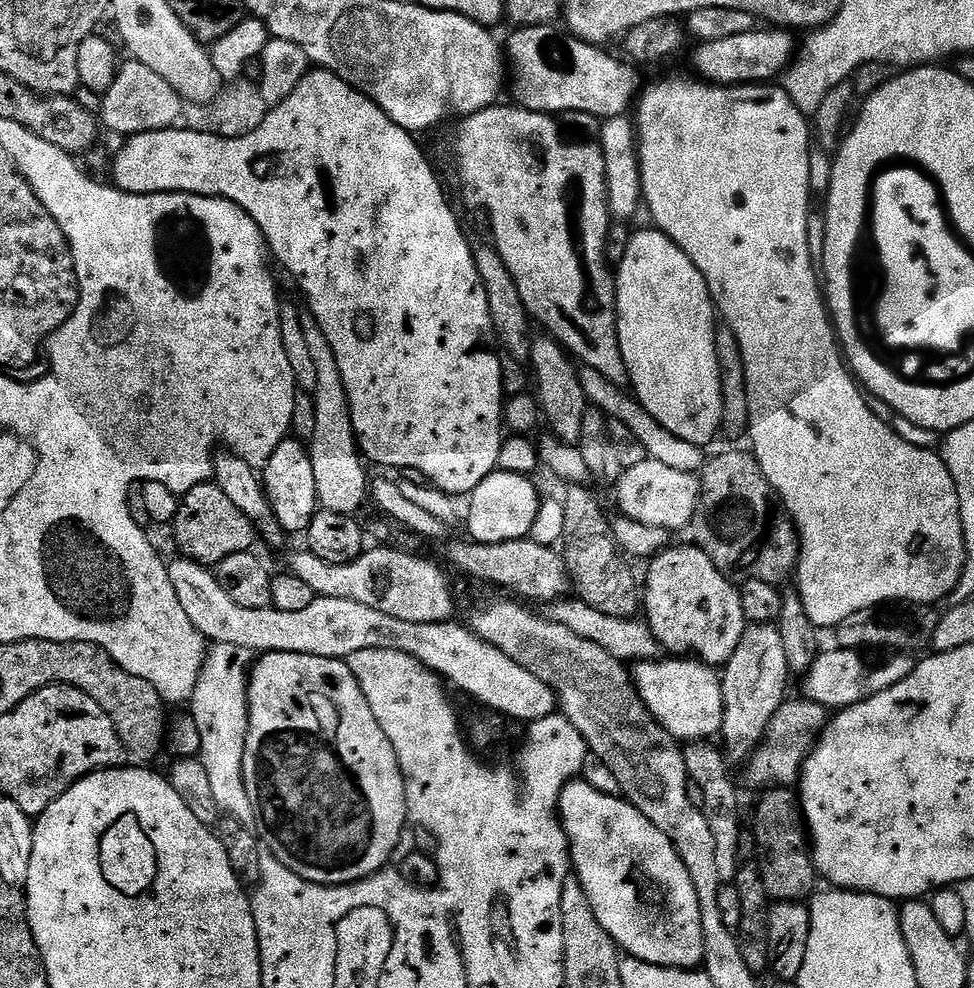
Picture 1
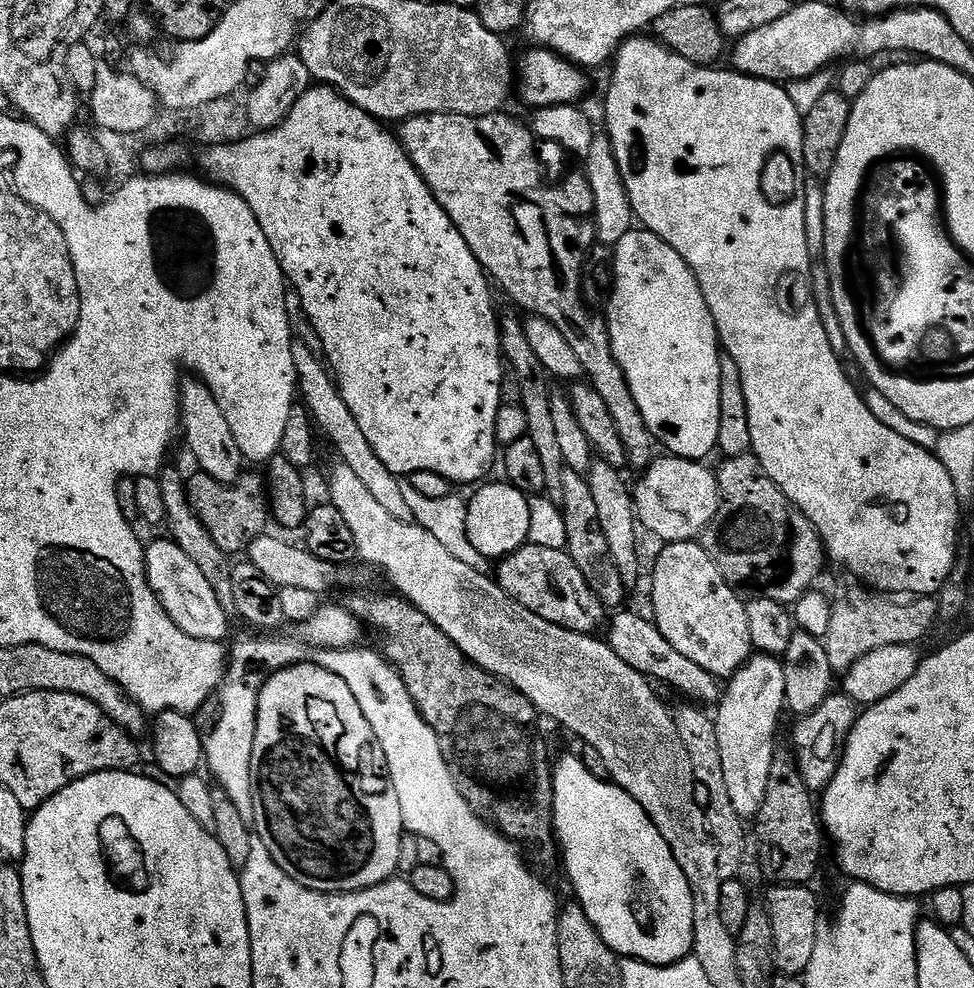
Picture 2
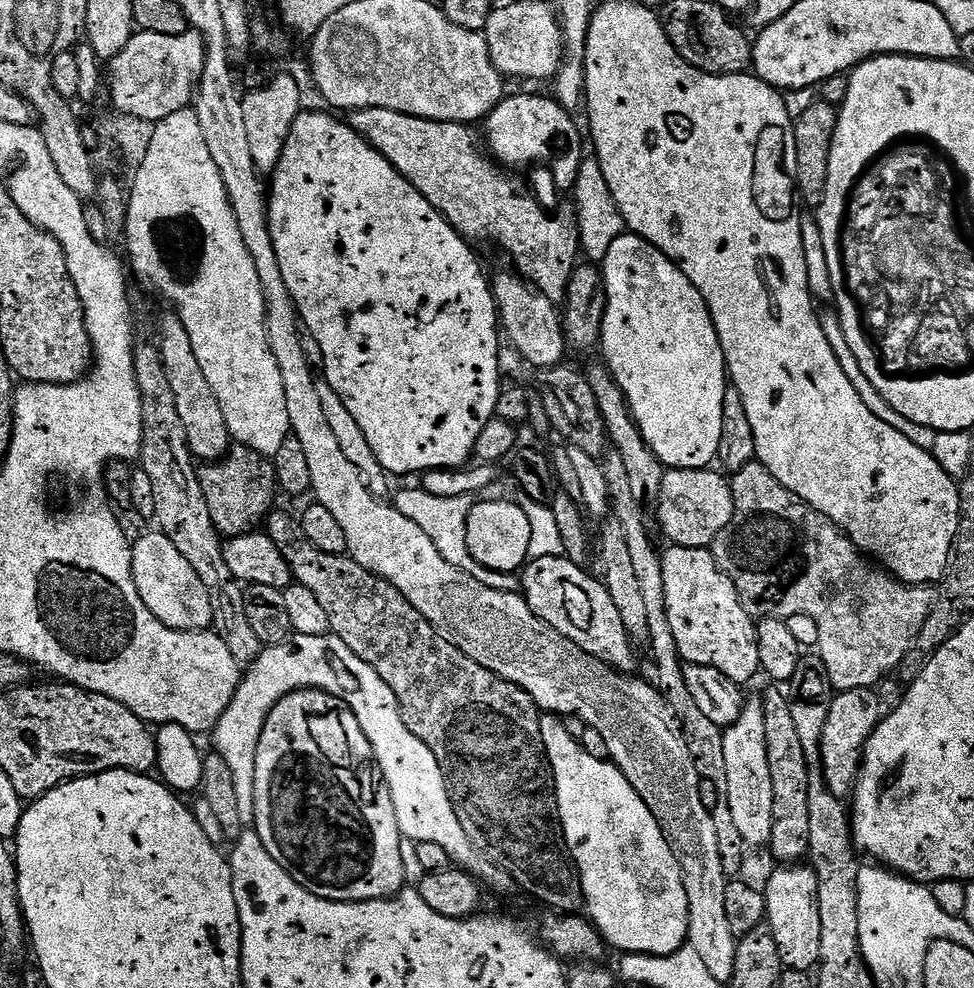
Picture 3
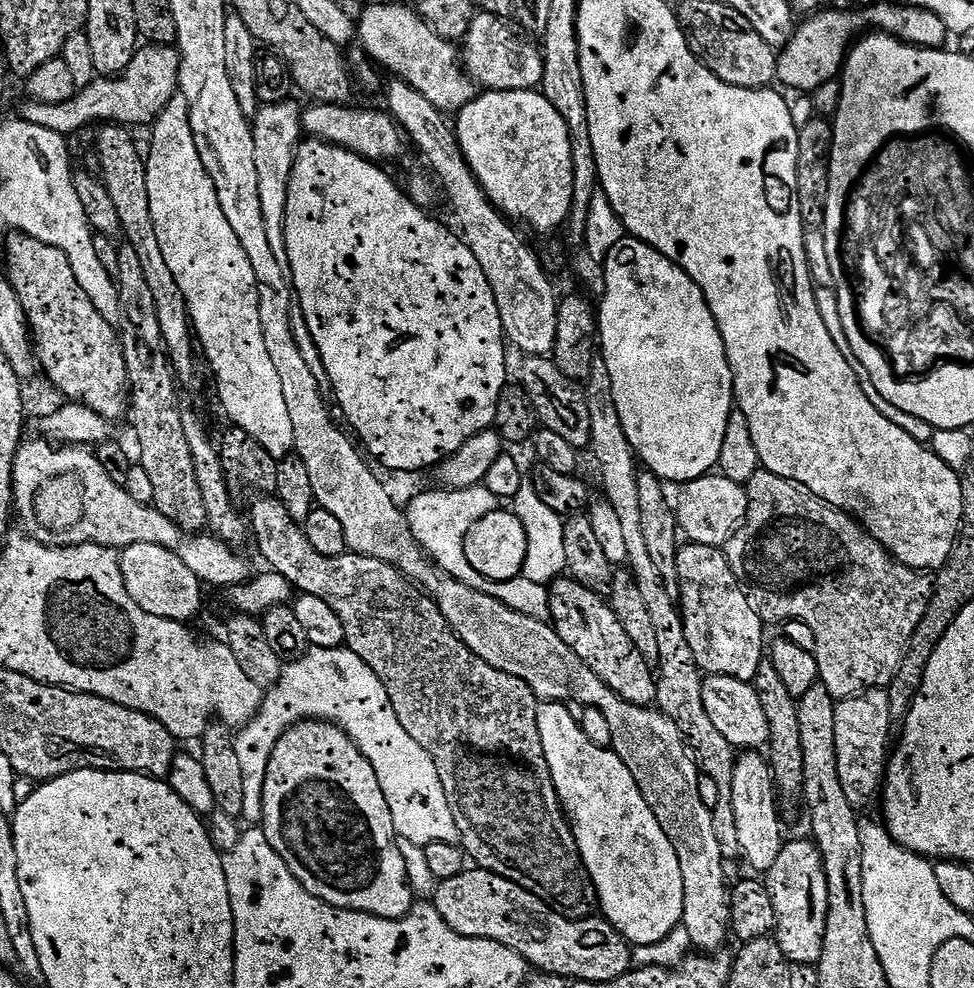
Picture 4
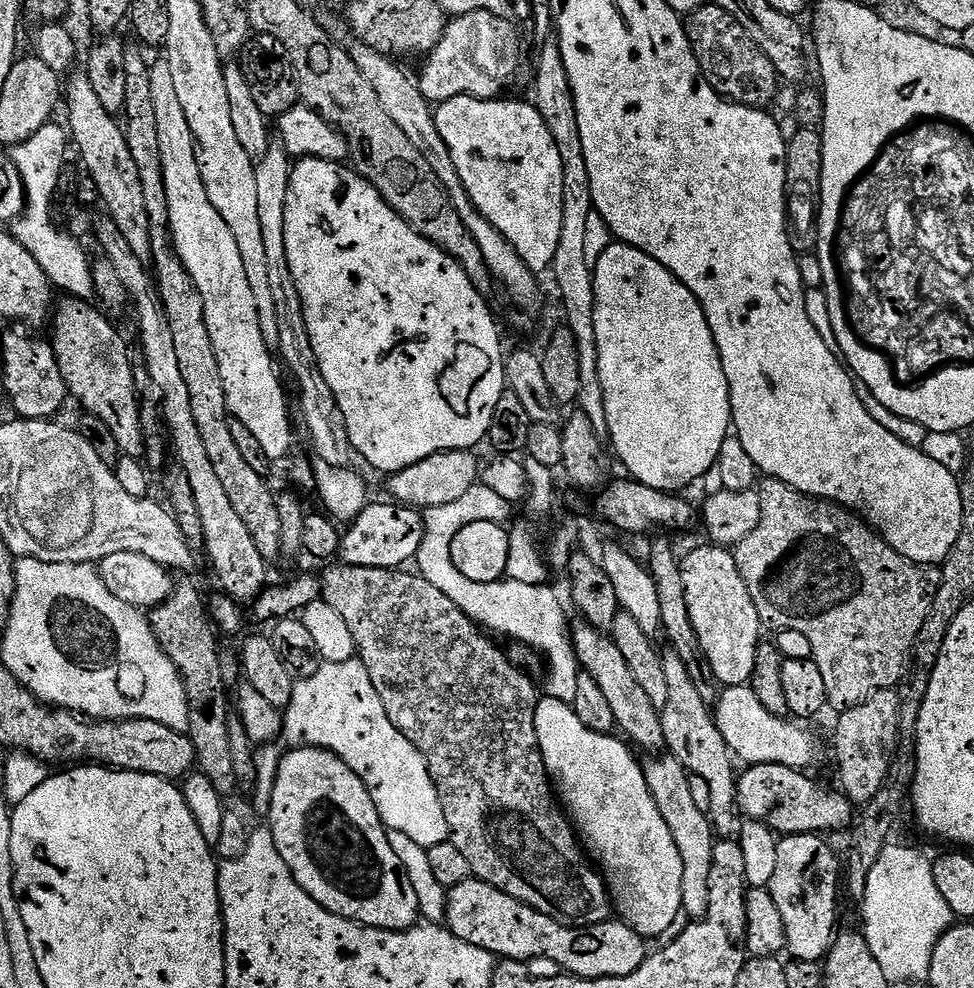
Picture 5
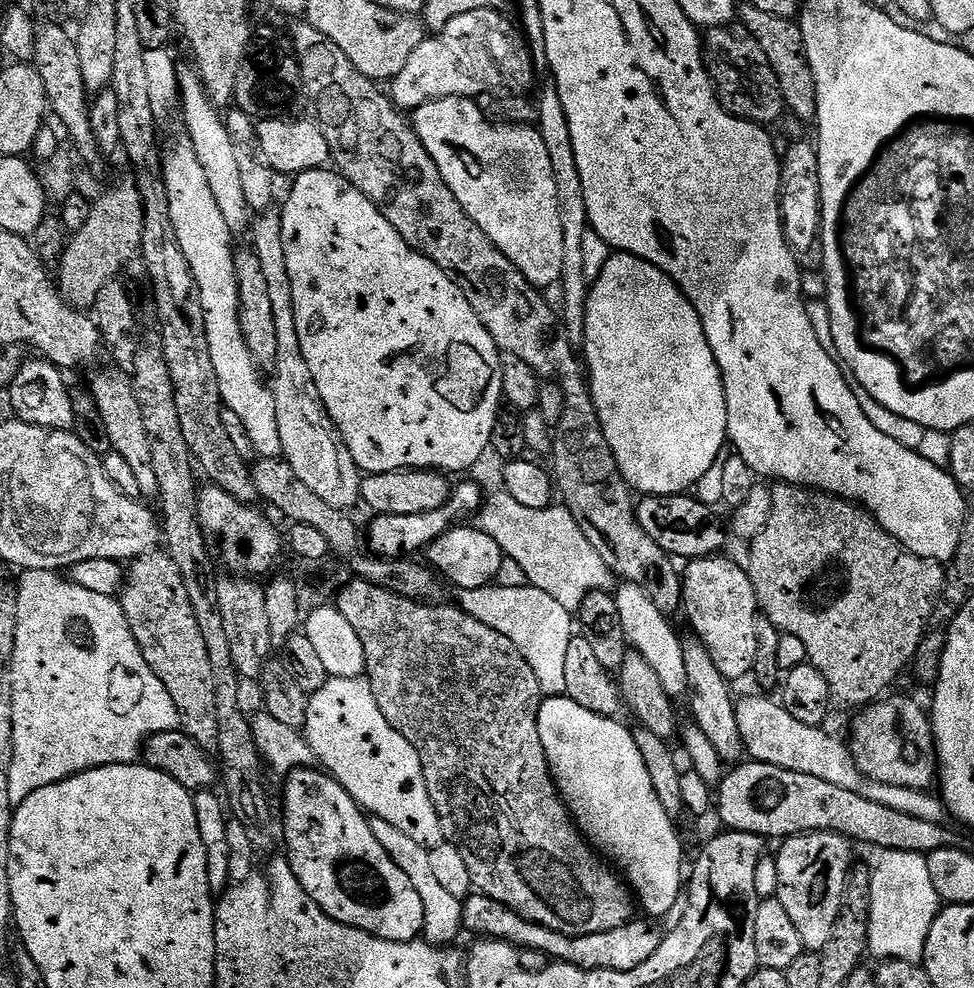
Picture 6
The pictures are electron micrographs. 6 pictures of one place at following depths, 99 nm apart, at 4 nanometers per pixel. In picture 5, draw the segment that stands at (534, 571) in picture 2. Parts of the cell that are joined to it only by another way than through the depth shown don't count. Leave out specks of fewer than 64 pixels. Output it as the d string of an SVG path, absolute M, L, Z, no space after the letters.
M585 622L578 624L577 628L573 627L570 632L577 662L587 676L594 678L594 682L598 682L602 694L606 697L606 703L614 713L616 728L624 731L623 735L633 745L638 744L646 751L652 752L648 754L659 753L665 747L660 712L642 691L642 686L638 686L634 674L630 674L630 666L626 666L626 658L622 658L622 653L618 651L618 646L612 641L611 635Z

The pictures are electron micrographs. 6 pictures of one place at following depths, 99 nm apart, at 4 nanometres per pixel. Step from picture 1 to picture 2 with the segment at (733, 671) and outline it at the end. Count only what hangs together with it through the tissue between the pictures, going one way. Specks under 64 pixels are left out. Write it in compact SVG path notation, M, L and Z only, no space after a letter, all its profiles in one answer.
M753 654L749 656L747 664L727 681L715 709L718 751L722 753L722 775L726 778L726 791L730 794L730 802L734 802L734 810L738 810L742 817L755 818L766 798L766 778L770 778L772 760L778 755L776 731L780 728L780 715L785 715L786 712L785 694L786 674L783 663L774 656Z

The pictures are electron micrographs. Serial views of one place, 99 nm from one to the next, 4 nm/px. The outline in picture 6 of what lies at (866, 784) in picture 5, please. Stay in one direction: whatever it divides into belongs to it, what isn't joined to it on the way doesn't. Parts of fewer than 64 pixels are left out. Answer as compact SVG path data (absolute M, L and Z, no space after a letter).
M908 696L881 698L855 713L856 721L852 724L850 747L852 757L866 778L874 782L886 782L890 786L931 789L938 780L938 761L936 759L936 735L932 733L929 713L916 700Z

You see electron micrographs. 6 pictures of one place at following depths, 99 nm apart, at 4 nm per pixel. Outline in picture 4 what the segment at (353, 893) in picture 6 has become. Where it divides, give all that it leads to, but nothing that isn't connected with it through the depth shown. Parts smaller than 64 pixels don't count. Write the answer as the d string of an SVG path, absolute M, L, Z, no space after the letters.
M306 720L285 730L270 754L262 806L262 827L270 846L274 846L282 862L290 866L290 874L314 898L335 908L391 920L412 911L414 893L406 874L406 862L402 862L402 850L396 848L398 837L394 818L390 818L390 806L386 806L386 794L378 786L374 766L370 766L343 728Z

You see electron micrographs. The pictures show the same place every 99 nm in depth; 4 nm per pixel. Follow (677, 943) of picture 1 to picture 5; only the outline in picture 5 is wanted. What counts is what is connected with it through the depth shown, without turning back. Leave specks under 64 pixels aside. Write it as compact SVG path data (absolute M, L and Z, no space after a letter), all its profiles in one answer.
M547 695L537 699L534 726L536 727L538 746L540 747L540 753L544 759L544 765L548 771L548 775L554 785L555 791L562 797L563 807L570 817L570 823L585 853L595 861L606 881L610 904L614 909L615 915L619 917L623 923L629 924L639 936L645 938L651 938L651 936L652 938L659 938L662 934L662 930L667 930L674 922L675 916L682 910L682 858L678 854L678 846L674 846L674 838L670 834L670 826L666 826L662 814L658 814L658 806L654 806L654 798L646 786L641 761L638 762L632 757L631 750L633 751L633 749L629 747L623 739L620 739L621 741L615 740L615 735L607 732L595 732L586 726L582 726L582 722L578 718L578 714L573 710L571 704L563 704Z

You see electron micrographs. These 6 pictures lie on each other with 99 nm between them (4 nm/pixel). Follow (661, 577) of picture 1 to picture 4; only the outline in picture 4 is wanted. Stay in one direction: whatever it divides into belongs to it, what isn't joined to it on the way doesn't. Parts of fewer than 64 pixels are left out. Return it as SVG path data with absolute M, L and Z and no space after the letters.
M685 543L678 554L678 578L680 579L678 607L680 616L684 619L686 642L690 642L690 650L701 673L729 676L751 682L758 674L758 666L766 658L766 640L764 644L766 624L750 606L748 593L738 582L734 570L730 570L725 549Z

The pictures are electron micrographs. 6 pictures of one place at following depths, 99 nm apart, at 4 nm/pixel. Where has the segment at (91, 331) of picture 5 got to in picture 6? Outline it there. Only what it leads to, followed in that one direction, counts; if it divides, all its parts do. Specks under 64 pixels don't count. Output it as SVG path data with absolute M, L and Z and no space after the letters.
M104 368L92 376L90 391L94 402L98 402L98 411L102 413L102 422L106 422L106 431L110 434L112 451L122 454L132 468L138 481L140 496L159 497L158 478L154 471L154 461L150 455L150 441L146 434L146 425L142 423L142 409L134 394L131 375L127 371L119 372L116 368Z

